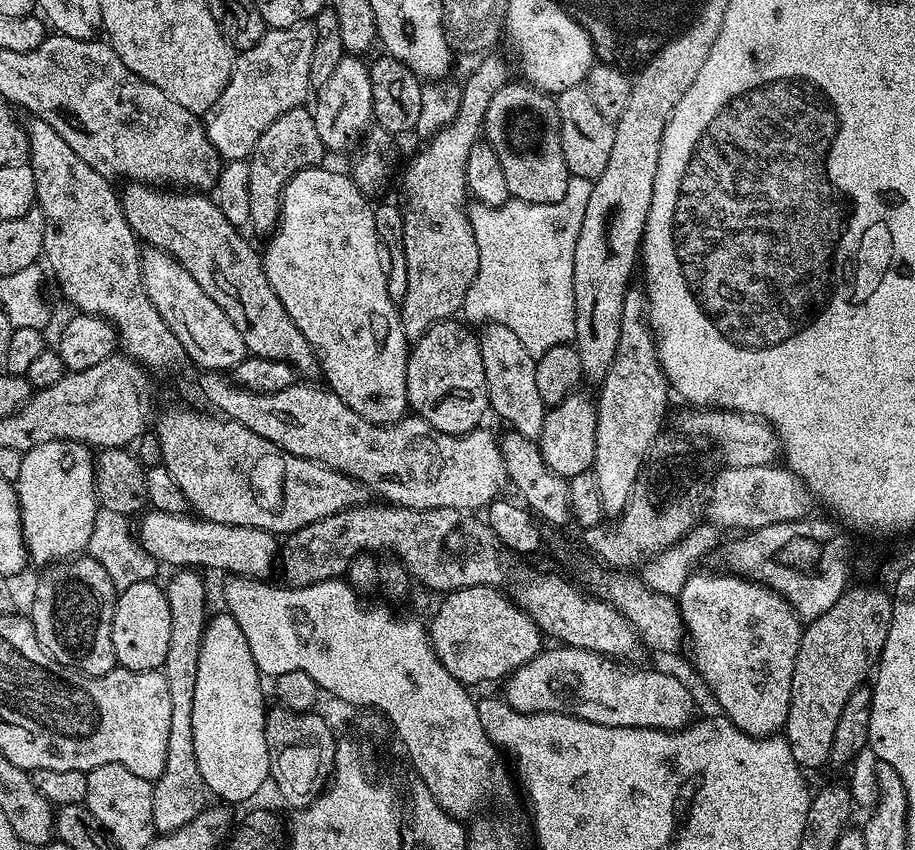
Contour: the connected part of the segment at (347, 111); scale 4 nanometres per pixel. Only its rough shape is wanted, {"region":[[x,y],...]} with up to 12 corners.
{"region":[[341,55],[310,111],[329,153],[373,123],[369,65]]}

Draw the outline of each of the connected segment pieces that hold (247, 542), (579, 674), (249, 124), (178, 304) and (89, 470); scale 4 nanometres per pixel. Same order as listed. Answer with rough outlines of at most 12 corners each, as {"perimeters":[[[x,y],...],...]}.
{"perimeters":[[[145,511],[140,547],[176,570],[268,580],[278,540],[261,528]],[[545,647],[503,681],[516,712],[679,732],[692,692],[590,650]],[[316,26],[268,28],[202,116],[221,161],[247,160],[314,84]],[[141,251],[150,302],[189,361],[232,370],[238,326],[170,253]],[[93,449],[23,453],[14,487],[33,565],[87,549]]]}

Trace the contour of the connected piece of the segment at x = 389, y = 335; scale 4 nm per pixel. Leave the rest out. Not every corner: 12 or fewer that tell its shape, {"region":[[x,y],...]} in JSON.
{"region":[[351,175],[290,178],[262,248],[325,385],[409,411],[410,341]]}

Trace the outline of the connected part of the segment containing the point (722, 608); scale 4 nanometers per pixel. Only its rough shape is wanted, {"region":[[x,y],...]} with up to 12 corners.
{"region":[[693,571],[687,647],[747,736],[783,729],[802,621],[747,576]]}

